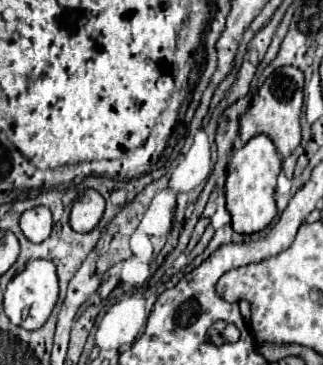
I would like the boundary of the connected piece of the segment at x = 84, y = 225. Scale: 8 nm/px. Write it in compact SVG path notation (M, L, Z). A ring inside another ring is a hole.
M84 190L80 198L74 200L72 212L70 212L70 226L76 232L90 232L98 226L102 214L104 214L106 200L96 190Z

